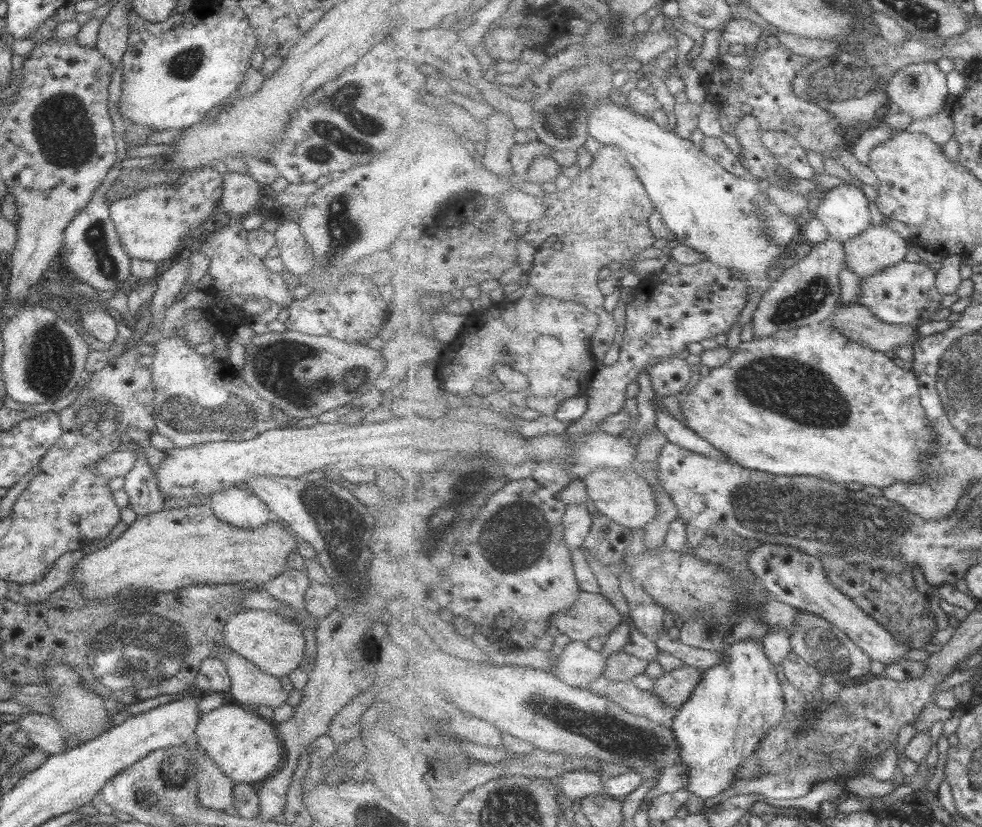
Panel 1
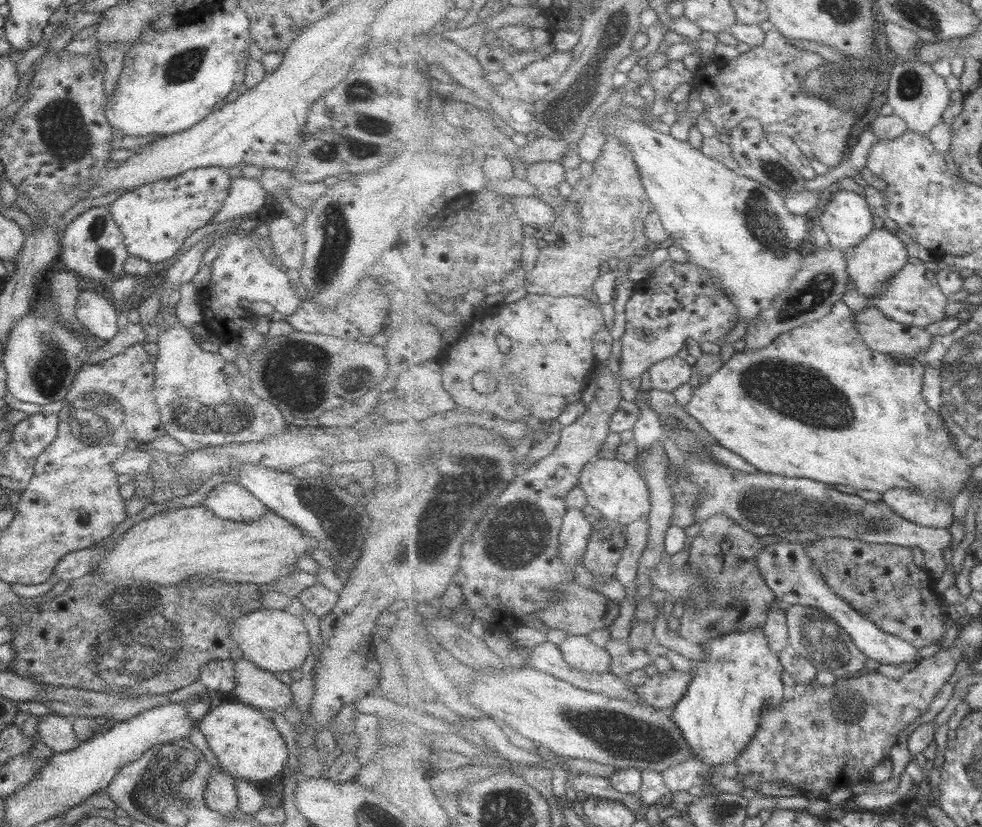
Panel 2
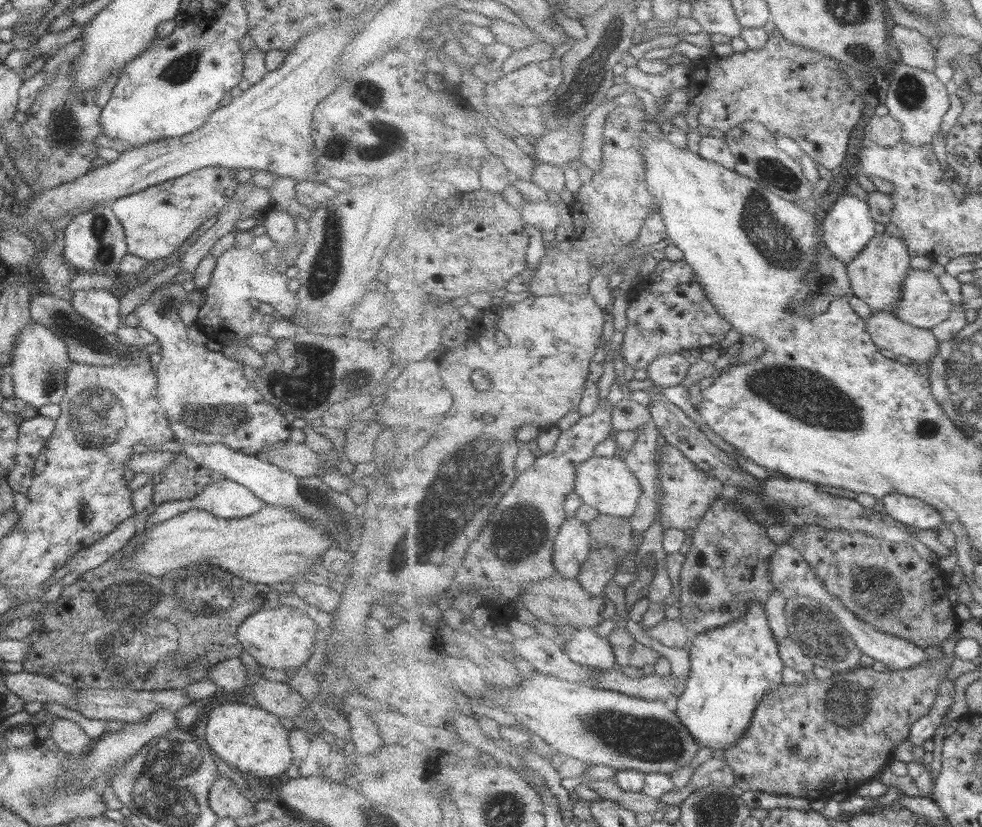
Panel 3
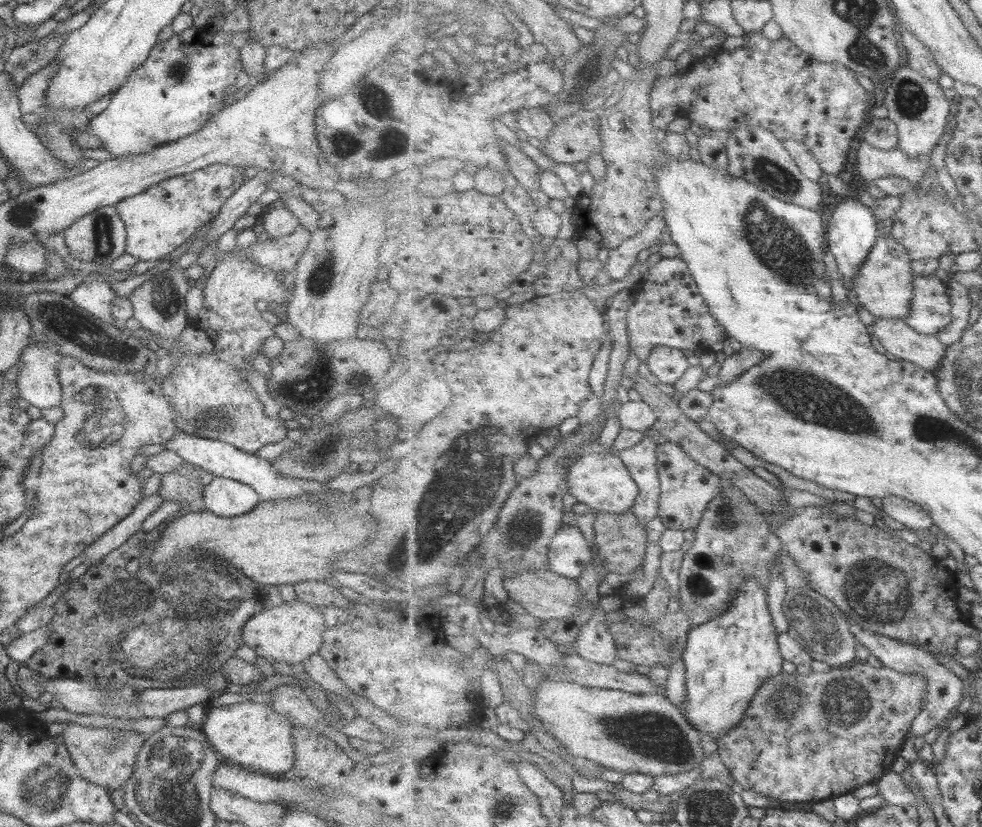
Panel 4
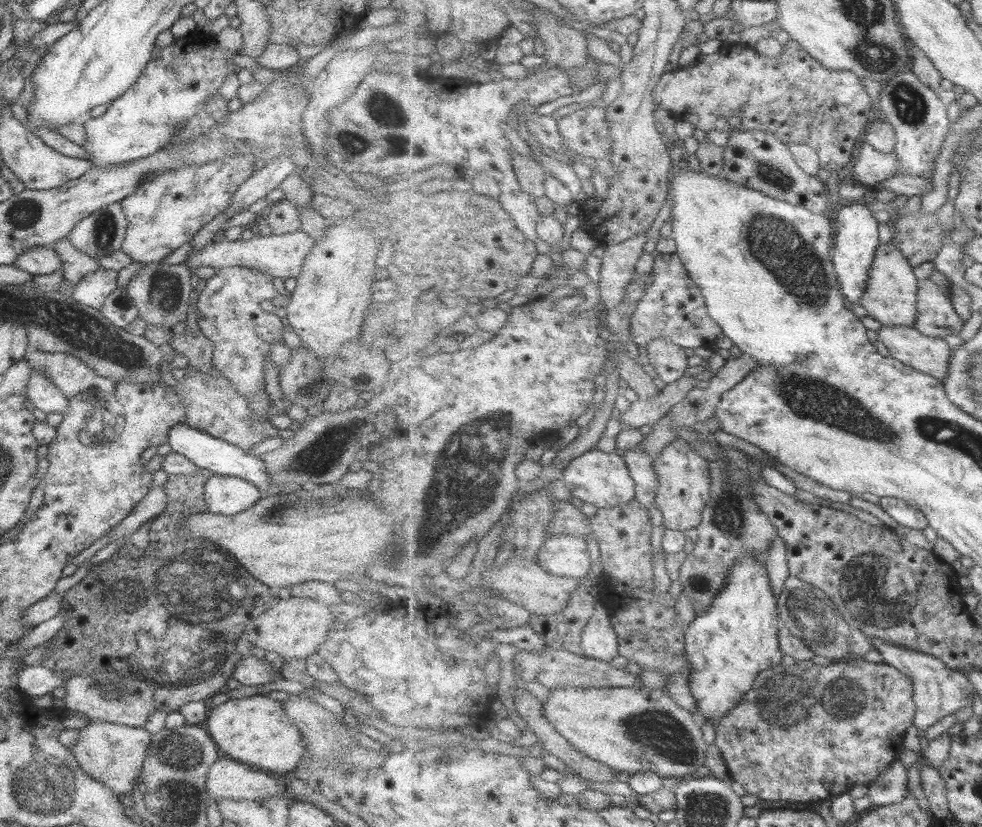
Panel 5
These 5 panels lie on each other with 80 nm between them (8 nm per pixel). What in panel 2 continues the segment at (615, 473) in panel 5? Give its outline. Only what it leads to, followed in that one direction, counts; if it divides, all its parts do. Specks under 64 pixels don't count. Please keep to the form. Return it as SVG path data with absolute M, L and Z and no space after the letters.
M596 458L589 462L581 472L578 486L585 494L588 504L599 510L601 516L609 521L628 527L643 517L650 515L652 502L646 481L637 472L635 465L622 458Z

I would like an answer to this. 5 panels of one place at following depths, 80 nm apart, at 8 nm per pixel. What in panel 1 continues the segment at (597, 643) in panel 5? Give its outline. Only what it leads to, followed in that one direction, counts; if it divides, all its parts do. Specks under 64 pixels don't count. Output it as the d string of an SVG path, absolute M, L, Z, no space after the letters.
M580 640L571 641L560 652L560 663L552 673L575 688L588 688L588 684L604 674L607 658Z

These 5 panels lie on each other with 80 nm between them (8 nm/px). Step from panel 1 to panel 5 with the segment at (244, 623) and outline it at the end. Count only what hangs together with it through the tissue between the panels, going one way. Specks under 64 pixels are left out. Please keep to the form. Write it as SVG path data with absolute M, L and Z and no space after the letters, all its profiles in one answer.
M289 598L278 602L263 612L260 616L253 617L244 626L247 640L255 648L261 648L264 652L275 652L283 659L305 658L309 654L315 654L319 644L325 642L325 632L331 622L331 612L325 604L313 602L307 598Z

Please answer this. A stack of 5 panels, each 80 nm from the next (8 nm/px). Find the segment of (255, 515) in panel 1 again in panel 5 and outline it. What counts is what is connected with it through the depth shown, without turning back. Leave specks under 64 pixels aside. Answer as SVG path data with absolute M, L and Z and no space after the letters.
M212 475L203 486L202 498L207 511L231 516L251 508L261 493L243 478Z

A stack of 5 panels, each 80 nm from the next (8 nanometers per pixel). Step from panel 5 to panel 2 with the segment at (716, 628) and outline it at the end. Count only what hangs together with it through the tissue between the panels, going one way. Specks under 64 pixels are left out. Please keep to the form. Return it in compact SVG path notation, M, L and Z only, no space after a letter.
M754 626L749 630L740 630L740 632L730 632L713 638L701 646L706 650L706 658L698 660L695 664L692 673L693 680L685 696L676 704L672 718L680 725L694 756L698 756L704 763L703 773L705 773L707 766L736 762L740 753L747 750L749 743L756 736L766 708L780 706L788 689L781 680L784 664L780 661L779 654L768 645L768 637L764 635L763 626Z

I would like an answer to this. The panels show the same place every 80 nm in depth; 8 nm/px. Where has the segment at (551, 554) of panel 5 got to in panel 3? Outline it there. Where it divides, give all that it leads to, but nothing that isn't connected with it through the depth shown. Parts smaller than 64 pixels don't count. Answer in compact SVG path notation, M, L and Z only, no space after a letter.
M573 515L565 520L555 540L554 565L565 578L577 579L594 541L590 529Z

